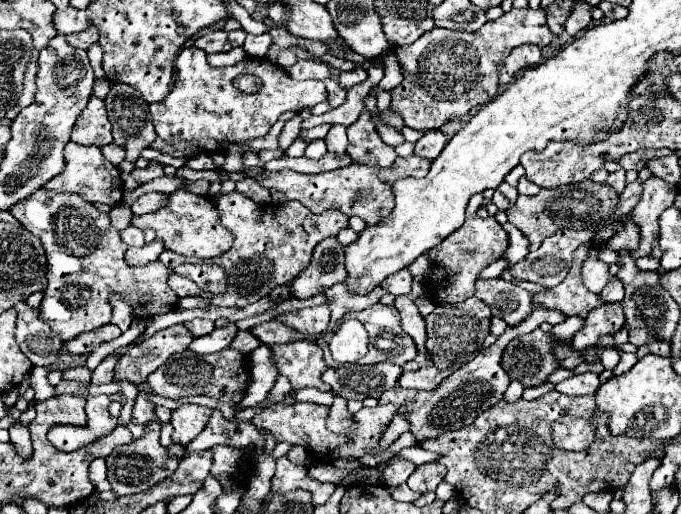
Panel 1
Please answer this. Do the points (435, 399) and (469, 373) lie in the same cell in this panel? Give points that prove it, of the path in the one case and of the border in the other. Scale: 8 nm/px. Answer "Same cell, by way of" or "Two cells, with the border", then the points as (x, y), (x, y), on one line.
Same cell, by way of (451, 386)

